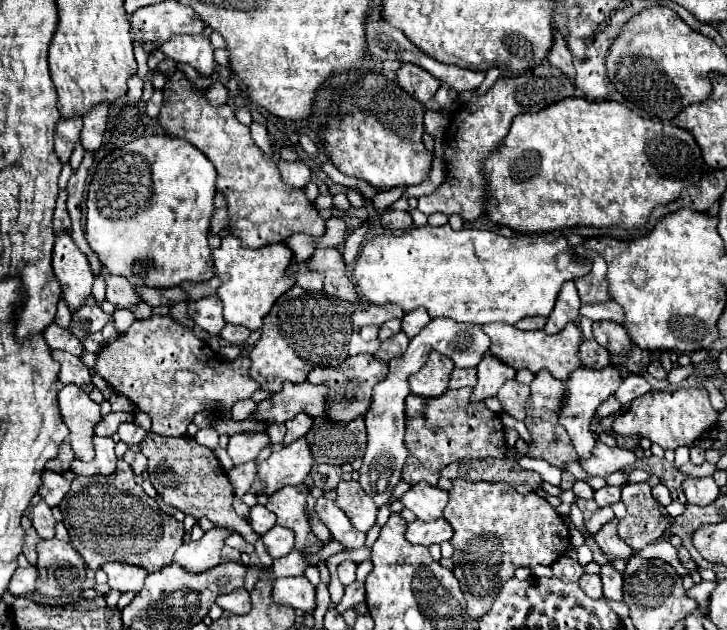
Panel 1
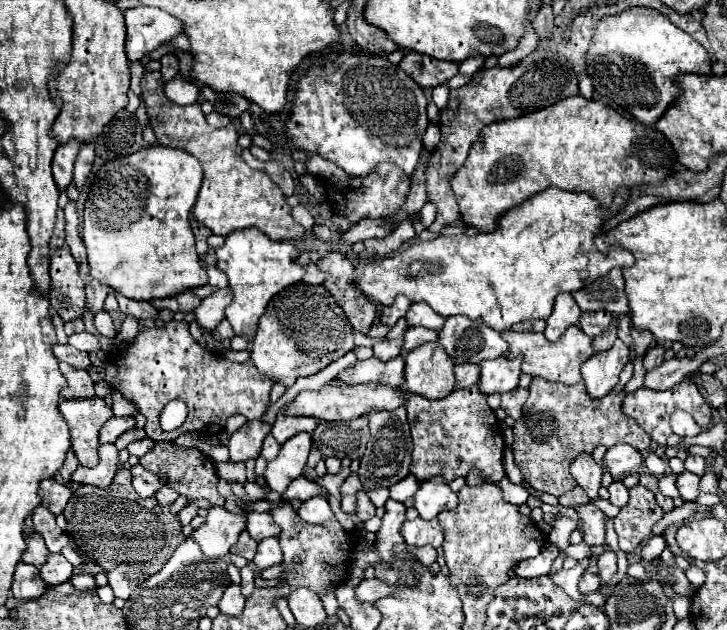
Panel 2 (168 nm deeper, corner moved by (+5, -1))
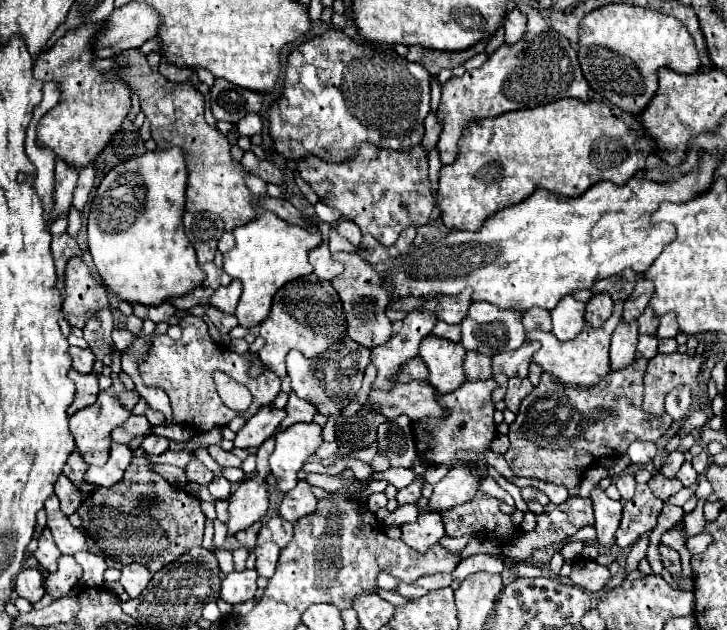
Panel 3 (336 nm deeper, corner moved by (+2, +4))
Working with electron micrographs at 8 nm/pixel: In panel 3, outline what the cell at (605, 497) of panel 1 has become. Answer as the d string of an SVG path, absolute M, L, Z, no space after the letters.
M622 474L616 478L616 486L618 486L618 492L622 494L622 500L630 500L634 496L634 476L632 474Z

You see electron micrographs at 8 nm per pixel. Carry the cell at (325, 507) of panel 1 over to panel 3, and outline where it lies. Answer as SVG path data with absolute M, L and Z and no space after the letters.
M300 480L296 488L284 494L278 514L288 522L296 522L306 514L316 512L316 506L318 506L318 498L312 494L312 486L306 480Z

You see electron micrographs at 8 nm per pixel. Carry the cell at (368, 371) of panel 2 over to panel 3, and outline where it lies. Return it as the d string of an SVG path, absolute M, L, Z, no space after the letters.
M416 356L412 358L408 364L400 366L398 374L394 376L396 382L412 382L412 380L426 380L428 376L428 370L426 370L426 364Z

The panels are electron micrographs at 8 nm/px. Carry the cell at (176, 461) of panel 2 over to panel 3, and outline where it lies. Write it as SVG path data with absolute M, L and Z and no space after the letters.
M192 454L192 460L188 462L188 466L184 468L186 472L186 478L188 482L194 482L194 484L200 484L200 486L208 486L214 478L214 474Z

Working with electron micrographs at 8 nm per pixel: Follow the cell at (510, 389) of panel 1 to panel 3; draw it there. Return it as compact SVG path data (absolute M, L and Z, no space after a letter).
M510 378L508 380L508 392L506 392L506 408L512 410L512 412L518 412L520 408L520 402L532 392L532 384L528 378L520 380L520 378Z

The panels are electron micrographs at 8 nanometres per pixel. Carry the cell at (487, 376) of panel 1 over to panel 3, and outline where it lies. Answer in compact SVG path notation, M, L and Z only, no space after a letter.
M526 342L518 350L512 352L500 352L492 358L492 370L494 374L506 374L508 378L526 378L528 376L528 364L532 362L532 354L540 348L536 342Z

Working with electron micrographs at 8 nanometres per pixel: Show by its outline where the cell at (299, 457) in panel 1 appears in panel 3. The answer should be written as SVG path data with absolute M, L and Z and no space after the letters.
M294 424L292 428L286 428L276 434L276 450L270 456L270 470L276 476L278 490L288 492L298 482L298 472L304 466L304 462L314 454L314 450L322 444L322 428L318 424Z

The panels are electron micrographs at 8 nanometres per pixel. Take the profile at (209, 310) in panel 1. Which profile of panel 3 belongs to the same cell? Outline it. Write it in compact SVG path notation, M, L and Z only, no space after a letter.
M232 280L230 286L220 286L220 288L212 294L210 306L218 308L220 312L234 314L236 306L238 306L238 300L240 300L240 294L242 294L242 284L240 284L240 280Z

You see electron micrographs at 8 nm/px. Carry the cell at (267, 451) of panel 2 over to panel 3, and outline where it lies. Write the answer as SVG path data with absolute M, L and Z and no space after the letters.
M274 436L268 438L256 452L256 474L248 480L244 480L236 492L232 494L228 502L228 536L234 536L238 530L250 528L254 522L260 522L262 516L268 510L268 488L266 488L266 476L270 474L268 458L274 450Z

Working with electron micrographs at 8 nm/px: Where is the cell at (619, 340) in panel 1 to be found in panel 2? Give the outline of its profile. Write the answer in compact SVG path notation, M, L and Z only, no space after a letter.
M605 311L583 313L581 319L579 319L579 327L581 327L587 335L597 337L597 335L601 335L601 333L607 329L607 325L611 323L611 319L613 319L613 315L611 315L611 313L605 313Z

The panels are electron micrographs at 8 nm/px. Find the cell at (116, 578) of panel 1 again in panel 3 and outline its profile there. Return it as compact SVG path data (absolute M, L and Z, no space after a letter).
M128 564L128 566L122 566L122 576L120 576L120 584L124 586L126 594L130 598L136 598L140 596L140 592L148 586L150 578L152 578L152 572L148 568L144 568L142 564Z

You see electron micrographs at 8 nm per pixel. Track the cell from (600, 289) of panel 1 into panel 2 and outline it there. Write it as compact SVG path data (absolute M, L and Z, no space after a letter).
M611 269L591 285L573 293L581 311L611 311L615 315L629 313L629 301L625 297L625 279L621 269Z

